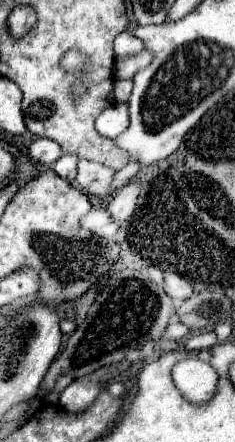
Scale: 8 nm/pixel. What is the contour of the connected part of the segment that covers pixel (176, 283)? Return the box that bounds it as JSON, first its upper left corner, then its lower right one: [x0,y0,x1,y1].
[162,273,192,301]

